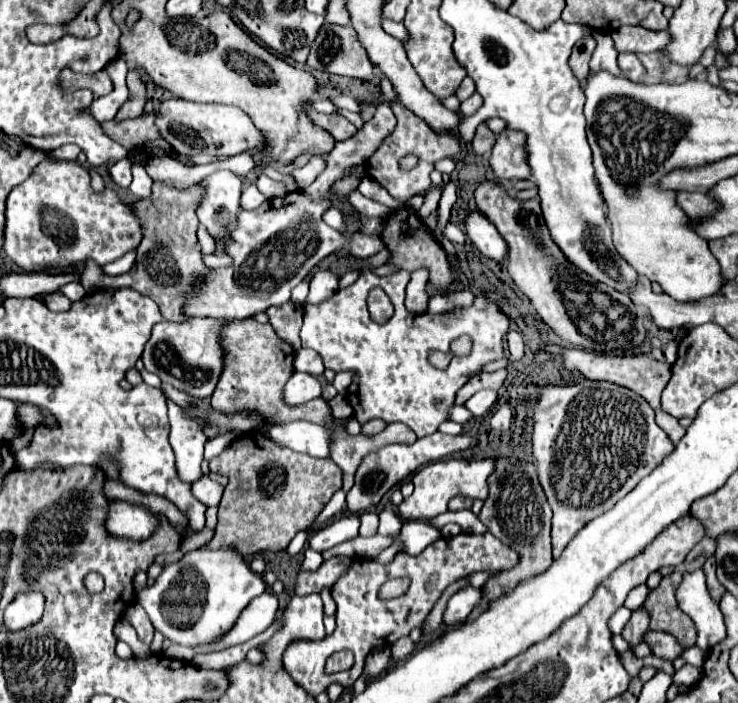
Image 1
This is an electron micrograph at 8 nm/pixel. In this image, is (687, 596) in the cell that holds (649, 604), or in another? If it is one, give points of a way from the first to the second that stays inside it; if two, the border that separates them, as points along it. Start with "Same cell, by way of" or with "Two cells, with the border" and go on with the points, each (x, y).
Two cells, with the border (680, 571), (680, 582), (676, 589), (675, 598), (677, 599), (678, 607), (686, 615), (689, 615), (690, 619), (694, 622), (697, 635)

